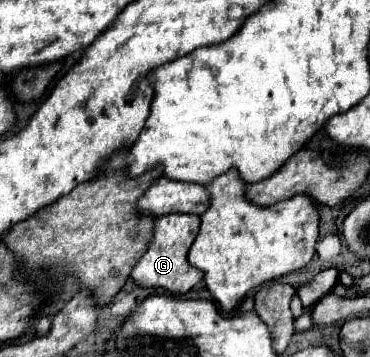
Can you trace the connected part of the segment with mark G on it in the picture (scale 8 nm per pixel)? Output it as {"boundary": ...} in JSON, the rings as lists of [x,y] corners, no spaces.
{"boundary":[[[174,213],[174,215],[156,217],[154,239],[150,241],[148,251],[138,259],[136,267],[132,267],[130,279],[140,287],[166,289],[172,295],[190,291],[200,281],[200,271],[196,271],[196,267],[192,267],[186,259],[188,249],[198,235],[198,229],[200,229],[200,217],[196,217],[196,215]]]}

